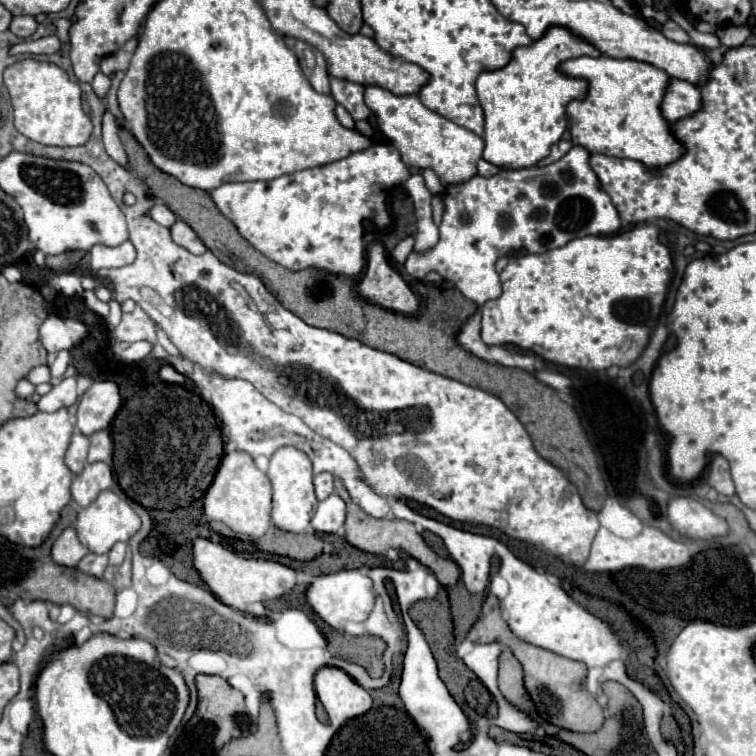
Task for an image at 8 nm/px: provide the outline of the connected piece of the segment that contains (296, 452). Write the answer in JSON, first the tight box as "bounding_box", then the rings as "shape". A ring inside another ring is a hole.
{"bounding_box":[267,447,319,533],"shape":[[[281,447],[273,453],[267,475],[273,485],[273,511],[271,521],[281,531],[291,533],[319,533],[311,527],[311,519],[317,511],[319,501],[315,493],[315,473],[313,473],[313,461],[297,447]],[[315,531],[315,532],[312,532]]]}

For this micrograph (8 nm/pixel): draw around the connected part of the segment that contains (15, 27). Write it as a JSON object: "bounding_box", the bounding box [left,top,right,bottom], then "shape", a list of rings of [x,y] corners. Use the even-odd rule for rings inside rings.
{"bounding_box":[9,17,37,39],"shape":[[[13,17],[11,27],[9,27],[17,37],[27,39],[37,31],[37,21],[35,17]]]}

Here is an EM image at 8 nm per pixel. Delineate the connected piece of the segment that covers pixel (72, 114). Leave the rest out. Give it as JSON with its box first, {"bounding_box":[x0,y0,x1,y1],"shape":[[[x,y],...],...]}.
{"bounding_box":[5,59,91,147],"shape":[[[25,59],[5,69],[5,85],[11,95],[15,127],[25,137],[41,145],[75,147],[83,145],[91,135],[91,119],[81,109],[81,89],[69,81],[67,73],[53,63]]]}

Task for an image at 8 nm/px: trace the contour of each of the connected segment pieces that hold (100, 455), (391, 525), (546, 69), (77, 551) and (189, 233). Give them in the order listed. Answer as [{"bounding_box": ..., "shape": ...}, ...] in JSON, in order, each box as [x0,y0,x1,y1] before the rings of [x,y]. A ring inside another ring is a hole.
[{"bounding_box":[89,431,113,463],"shape":[[[97,431],[91,437],[91,449],[89,449],[89,463],[95,461],[105,461],[111,463],[111,455],[113,455],[113,441],[111,435],[107,431]]]},{"bounding_box":[335,479,459,587],"shape":[[[335,479],[335,491],[341,495],[341,499],[345,499],[347,503],[347,521],[345,521],[345,539],[355,545],[357,549],[361,551],[367,551],[367,553],[375,553],[375,555],[383,555],[389,547],[395,547],[395,549],[403,549],[407,551],[411,557],[415,557],[419,563],[423,563],[425,567],[429,567],[441,585],[449,587],[449,585],[455,585],[457,579],[459,579],[459,567],[457,563],[453,563],[451,559],[443,559],[439,557],[431,547],[427,547],[427,543],[423,541],[423,537],[415,531],[415,525],[409,523],[409,521],[387,521],[387,519],[375,519],[371,515],[367,515],[365,511],[361,511],[359,505],[355,505],[343,485],[341,479]]]},{"bounding_box":[477,27,601,169],"shape":[[[549,27],[545,35],[537,41],[533,41],[527,47],[517,47],[511,53],[511,59],[505,67],[493,69],[493,71],[483,71],[477,79],[477,97],[479,103],[485,111],[485,151],[483,159],[487,159],[493,165],[509,165],[509,169],[523,169],[523,167],[533,167],[537,161],[547,157],[549,147],[557,143],[567,129],[567,113],[565,107],[573,99],[585,99],[589,91],[589,83],[585,79],[569,77],[559,71],[559,65],[567,59],[575,59],[581,55],[589,57],[599,57],[601,51],[593,47],[593,43],[585,43],[579,35],[573,35],[567,27]]]},{"bounding_box":[51,527,89,567],"shape":[[[67,527],[53,543],[51,557],[55,563],[65,567],[77,567],[77,563],[89,553],[89,549],[79,541],[77,531],[73,527]]]},{"bounding_box":[171,219,207,255],"shape":[[[177,219],[177,223],[171,227],[171,235],[173,235],[173,241],[181,247],[185,247],[187,251],[191,251],[193,255],[201,255],[207,251],[207,247],[203,245],[203,241],[195,235],[195,231],[181,219]]]}]

